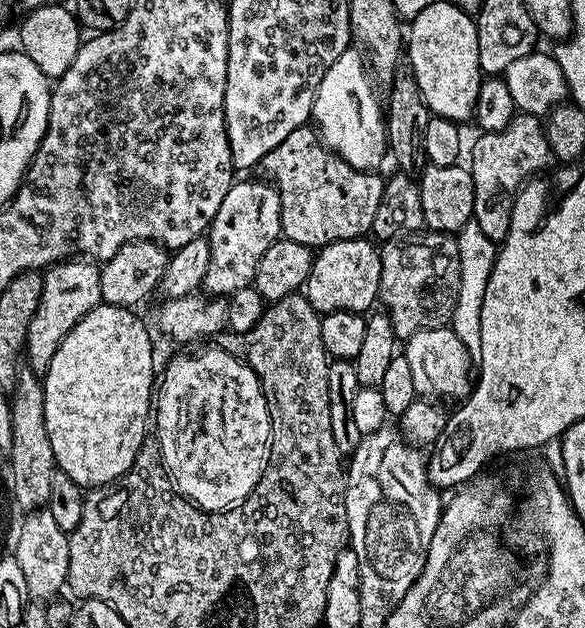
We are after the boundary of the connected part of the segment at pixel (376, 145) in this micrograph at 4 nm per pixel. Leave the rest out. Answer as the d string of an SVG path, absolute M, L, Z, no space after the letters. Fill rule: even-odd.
M351 48L339 56L328 72L324 72L324 80L320 80L314 101L312 118L326 147L357 170L377 171L378 165L388 158L384 106L378 103L373 85L363 51Z

